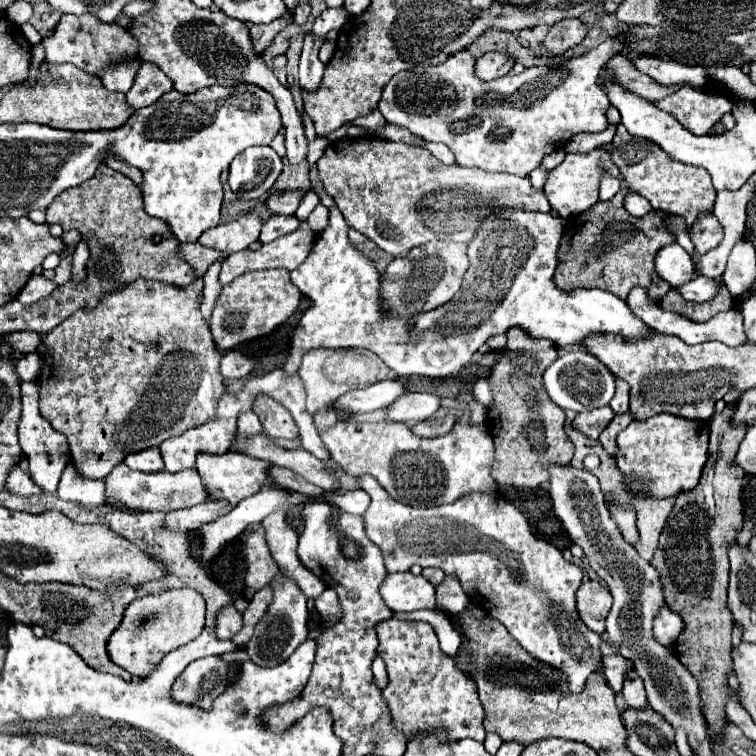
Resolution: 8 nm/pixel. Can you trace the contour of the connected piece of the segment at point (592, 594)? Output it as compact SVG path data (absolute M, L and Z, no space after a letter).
M587 580L577 590L577 610L587 628L597 634L605 630L605 618L611 610L611 594L599 580Z

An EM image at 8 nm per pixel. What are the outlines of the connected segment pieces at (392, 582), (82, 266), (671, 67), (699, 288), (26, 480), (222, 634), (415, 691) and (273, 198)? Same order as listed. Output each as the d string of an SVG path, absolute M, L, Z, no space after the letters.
M411 572L389 574L381 584L381 596L393 612L435 608L435 586Z
M83 241L79 242L73 257L73 270L71 275L71 278L76 282L80 282L85 278L86 265L90 257L91 253L87 244Z
M633 58L633 64L639 72L651 76L655 82L663 86L683 84L683 82L705 86L707 82L707 70L703 66L683 64L671 58Z
M697 276L691 282L683 284L679 288L679 292L693 302L705 302L711 300L715 294L719 294L723 282L721 280L713 280L713 278L705 278L705 276Z
M15 468L11 474L9 474L9 480L5 484L5 490L7 492L13 492L13 494L19 494L19 496L39 496L43 494L43 490L29 478L29 474L21 468Z
M227 606L217 614L217 638L231 640L243 626L243 616L235 610L235 606Z
M389 618L379 622L375 630L379 638L377 654L383 658L389 672L389 684L383 690L383 698L391 708L395 724L405 732L405 738L411 738L417 732L443 728L439 732L441 738L475 738L483 742L483 706L477 698L475 682L457 670L453 658L441 652L433 628L427 622Z
M285 190L285 192L273 192L267 196L265 206L271 214L295 214L299 200L305 192L303 190Z

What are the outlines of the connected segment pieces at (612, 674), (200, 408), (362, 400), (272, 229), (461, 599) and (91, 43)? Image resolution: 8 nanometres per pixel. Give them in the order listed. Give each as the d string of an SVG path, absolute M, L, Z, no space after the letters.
M607 654L601 658L601 662L603 662L603 676L609 688L613 688L615 692L621 692L623 678L633 668L633 662L629 662L627 658L621 658L619 654Z
M137 280L133 284L129 284L127 288L123 288L121 292L113 292L111 296L107 296L97 308L93 310L77 310L75 314L71 314L67 320L63 320L57 328L53 328L49 334L45 334L45 346L49 348L47 354L41 356L43 364L41 364L41 372L37 378L39 384L39 414L49 420L49 424L65 434L67 442L69 442L69 450L71 450L71 460L75 460L77 470L87 476L87 478L105 478L115 464L123 462L123 458L129 452L137 452L137 450L145 450L145 448L153 448L159 446L163 440L173 438L185 430L189 430L189 426L201 426L205 422L209 422L209 418L213 418L215 410L217 410L217 398L221 398L221 394L225 394L225 384L223 378L219 374L219 352L215 350L215 342L211 336L209 326L205 324L201 312L199 312L199 302L197 296L201 292L203 282L195 282L187 288L175 288L169 286L165 282L155 282L155 280Z
M381 380L367 388L359 388L359 390L351 390L347 394L343 394L341 398L337 398L333 408L349 412L349 414L365 414L365 412L385 408L403 392L405 392L405 386L401 382Z
M271 216L271 218L263 224L259 242L273 242L273 240L277 240L279 236L285 236L285 234L297 230L299 224L301 224L301 220L297 220L295 216Z
M447 576L437 586L437 608L439 610L443 610L447 614L459 614L467 604L469 604L469 598L463 592L459 580Z
M63 14L59 24L55 26L53 34L43 38L43 46L47 52L47 60L55 62L55 64L63 64L63 62L71 62L75 66L79 66L83 72L89 74L99 74L103 68L129 60L129 58L137 58L139 54L139 46L137 40L133 36L129 36L129 30L123 28L117 22L101 22L99 18L93 18L93 14Z

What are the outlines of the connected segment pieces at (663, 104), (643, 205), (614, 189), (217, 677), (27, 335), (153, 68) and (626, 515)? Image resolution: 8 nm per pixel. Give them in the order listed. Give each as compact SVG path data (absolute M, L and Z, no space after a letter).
M683 86L675 94L669 94L655 104L661 110L671 112L693 134L709 134L711 126L733 108L733 102L729 98L713 96L689 86Z
M636 193L627 195L624 200L624 205L632 216L638 218L652 211L652 206L649 201Z
M601 174L601 186L599 186L599 198L601 200L611 200L621 188L621 180L613 178L611 174Z
M207 656L191 662L173 682L173 700L209 710L215 698L227 688L227 666L219 656Z
M11 332L3 336L3 342L9 342L9 346L15 348L15 352L35 352L37 344L41 342L41 334L37 332Z
M141 62L137 70L137 78L127 92L127 102L133 108L145 108L159 100L165 92L173 90L173 82L163 74L163 70L157 64L151 62Z
M613 506L611 508L611 516L613 520L617 522L617 526L621 528L621 534L623 538L633 544L637 540L637 530L635 530L635 512L633 510L625 510L625 508L619 508L619 506Z

